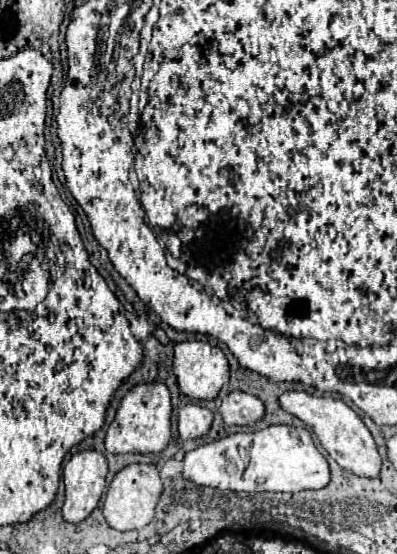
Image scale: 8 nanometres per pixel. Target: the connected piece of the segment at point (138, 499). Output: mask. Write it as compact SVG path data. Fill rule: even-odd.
M129 464L123 470L119 470L107 490L105 502L103 502L103 516L109 526L115 530L135 530L143 528L151 522L155 514L155 506L159 500L159 494L163 490L163 484L159 480L159 472L153 464Z

